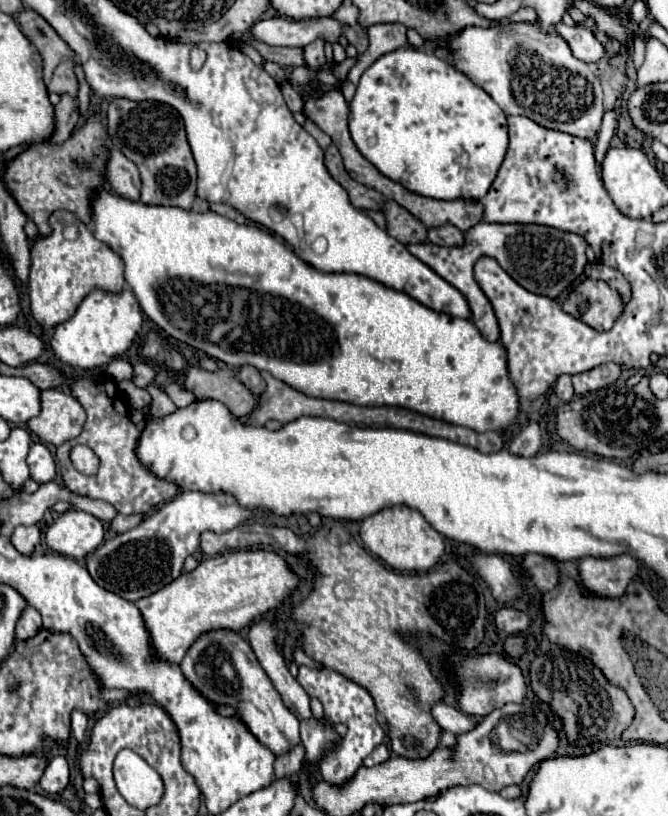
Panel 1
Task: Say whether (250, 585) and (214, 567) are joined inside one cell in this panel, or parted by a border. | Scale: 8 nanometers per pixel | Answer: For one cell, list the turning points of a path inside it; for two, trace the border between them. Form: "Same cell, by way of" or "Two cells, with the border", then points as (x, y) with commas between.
Same cell, by way of (233, 573)

